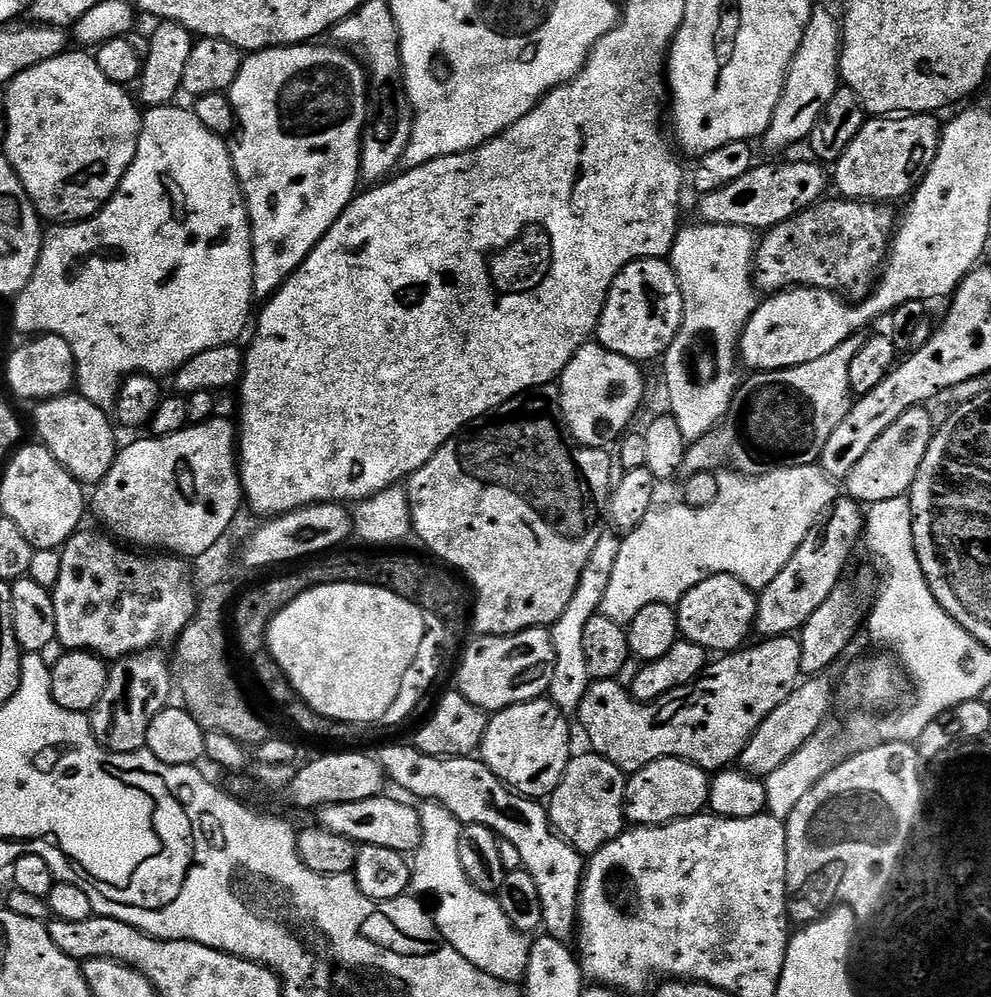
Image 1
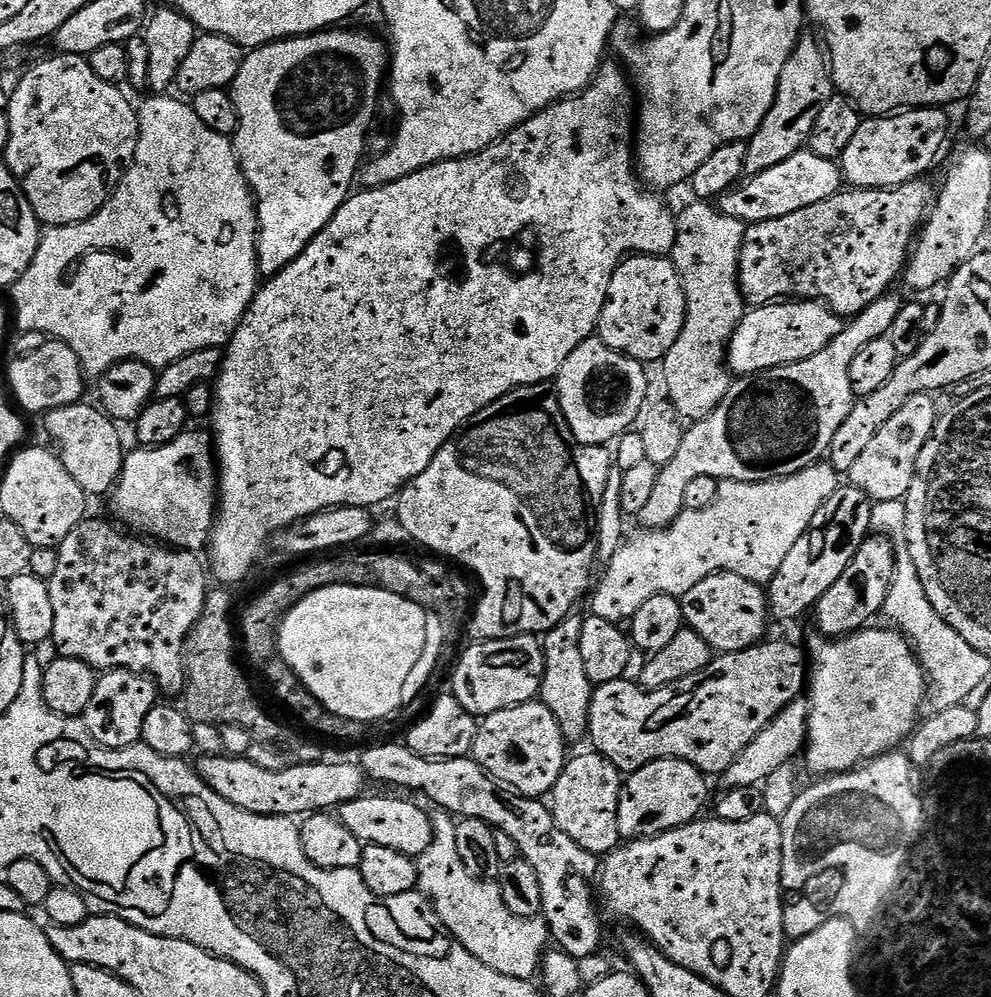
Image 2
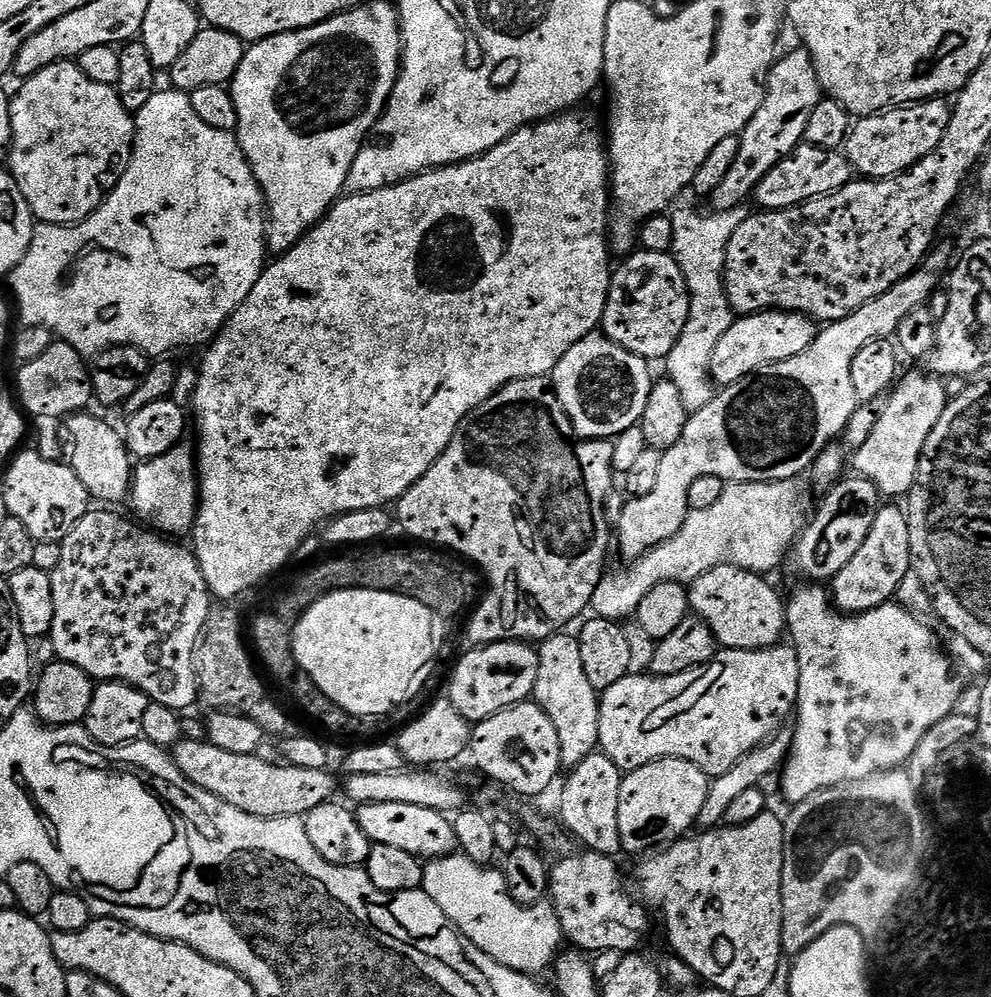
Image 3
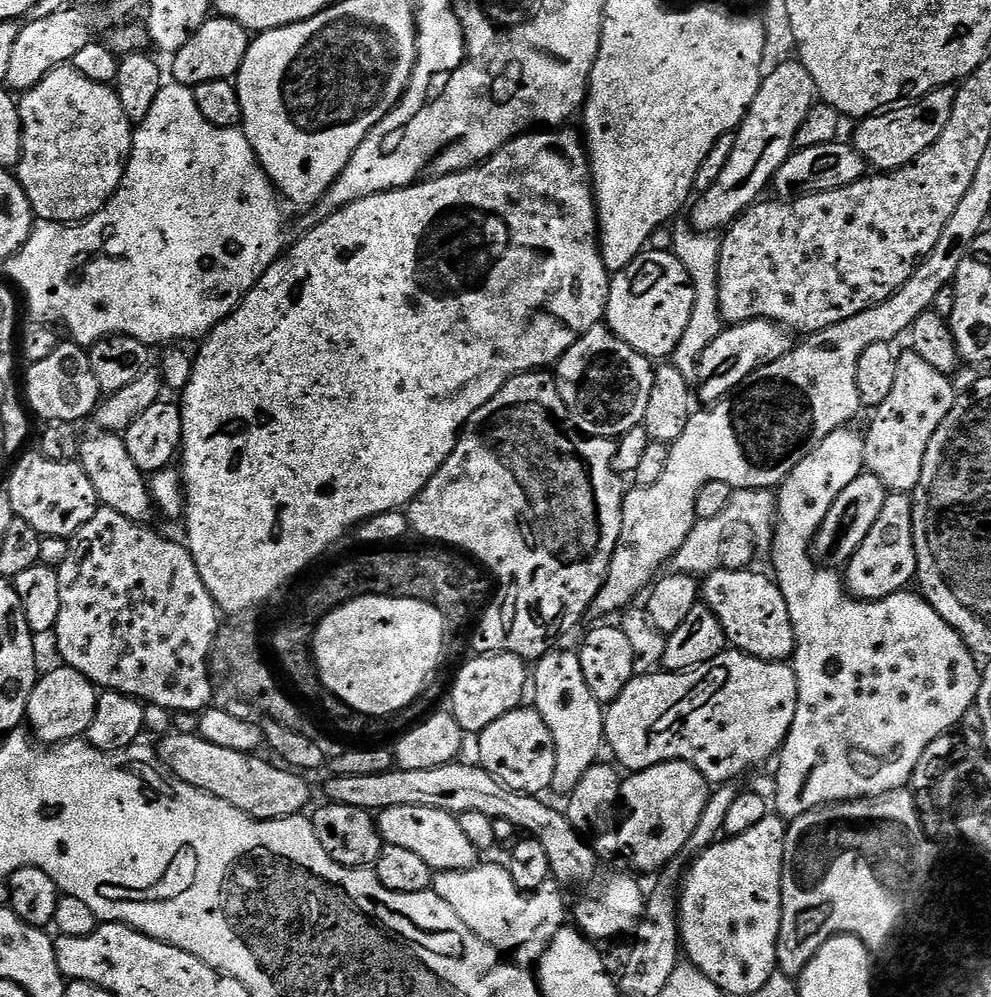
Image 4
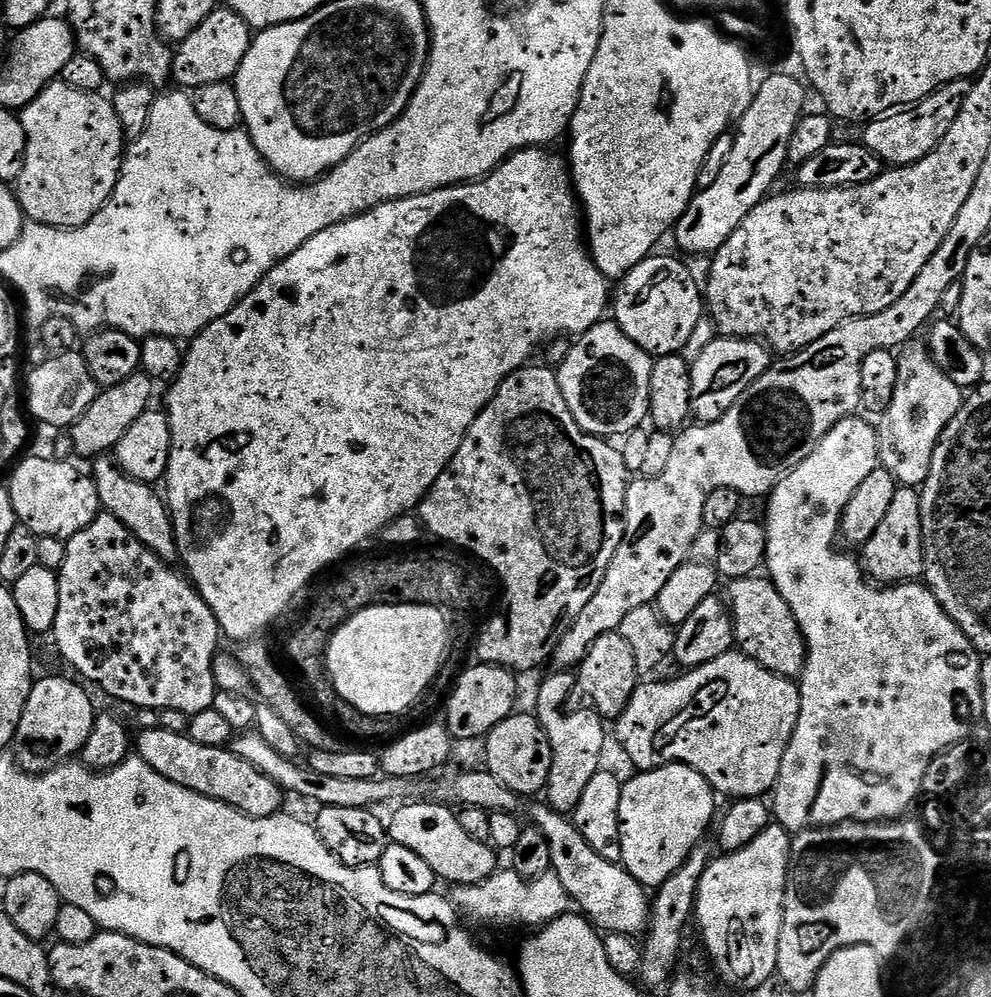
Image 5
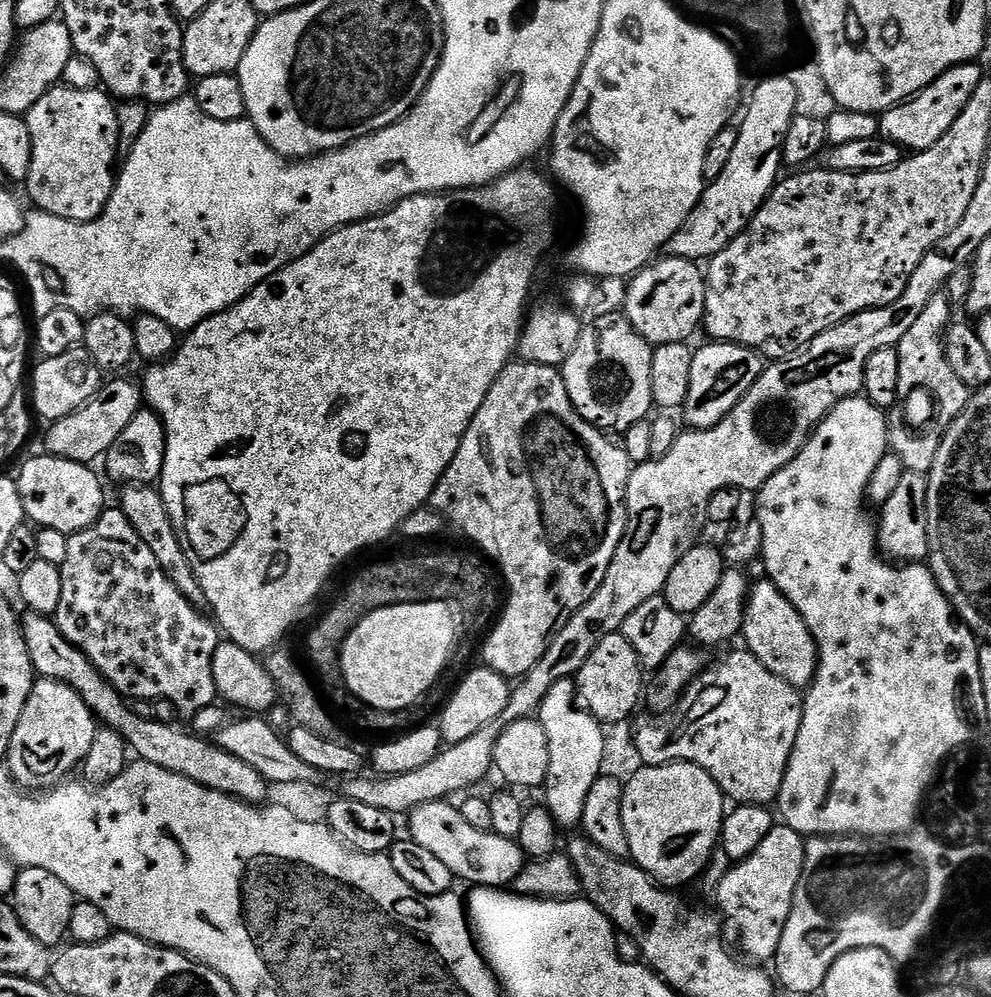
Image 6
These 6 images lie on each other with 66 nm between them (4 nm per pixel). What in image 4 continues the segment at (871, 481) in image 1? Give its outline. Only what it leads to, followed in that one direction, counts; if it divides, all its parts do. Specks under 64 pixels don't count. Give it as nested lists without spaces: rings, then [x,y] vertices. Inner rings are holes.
[[[911,350],[901,351],[896,357],[898,371],[890,398],[874,409],[876,416],[864,436],[864,467],[873,472],[889,492],[915,492],[918,478],[922,478],[922,462],[930,446],[930,438],[942,426],[946,414],[956,405],[958,391],[951,384],[949,373],[934,370],[930,362],[918,358]]]

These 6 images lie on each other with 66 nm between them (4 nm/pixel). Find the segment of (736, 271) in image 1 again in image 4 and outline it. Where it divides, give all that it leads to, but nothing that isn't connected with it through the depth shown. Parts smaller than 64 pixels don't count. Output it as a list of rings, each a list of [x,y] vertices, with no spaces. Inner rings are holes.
[[[677,223],[671,229],[672,255],[686,266],[686,274],[690,274],[694,286],[694,310],[690,314],[690,326],[686,326],[686,334],[682,334],[682,342],[676,347],[674,363],[682,370],[682,374],[689,378],[695,377],[698,372],[697,358],[718,338],[726,325],[720,316],[720,302],[718,300],[718,266],[720,265],[720,240],[707,232],[698,232],[691,223]]]

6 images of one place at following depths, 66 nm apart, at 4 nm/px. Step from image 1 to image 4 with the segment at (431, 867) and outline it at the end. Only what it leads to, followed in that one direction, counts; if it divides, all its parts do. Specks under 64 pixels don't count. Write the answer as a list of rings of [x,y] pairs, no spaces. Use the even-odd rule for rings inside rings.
[[[477,866],[453,872],[436,872],[432,877],[431,891],[436,892],[438,898],[450,902],[450,907],[458,913],[458,918],[462,918],[462,922],[466,922],[466,926],[470,926],[470,930],[474,930],[478,938],[482,938],[502,954],[516,952],[515,963],[521,966],[531,965],[531,960],[532,963],[539,961],[541,954],[548,949],[550,941],[558,934],[558,930],[566,924],[564,896],[560,893],[561,885],[555,879],[549,878],[543,886],[533,892],[522,892],[504,866],[500,868]]]

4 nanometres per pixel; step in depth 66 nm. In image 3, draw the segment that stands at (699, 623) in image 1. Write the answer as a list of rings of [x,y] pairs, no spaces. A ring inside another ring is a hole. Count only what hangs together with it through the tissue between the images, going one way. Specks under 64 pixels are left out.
[[[723,564],[698,579],[688,588],[691,611],[710,626],[721,649],[775,648],[785,639],[788,613],[785,597],[780,597],[759,572],[746,572],[732,564]]]

